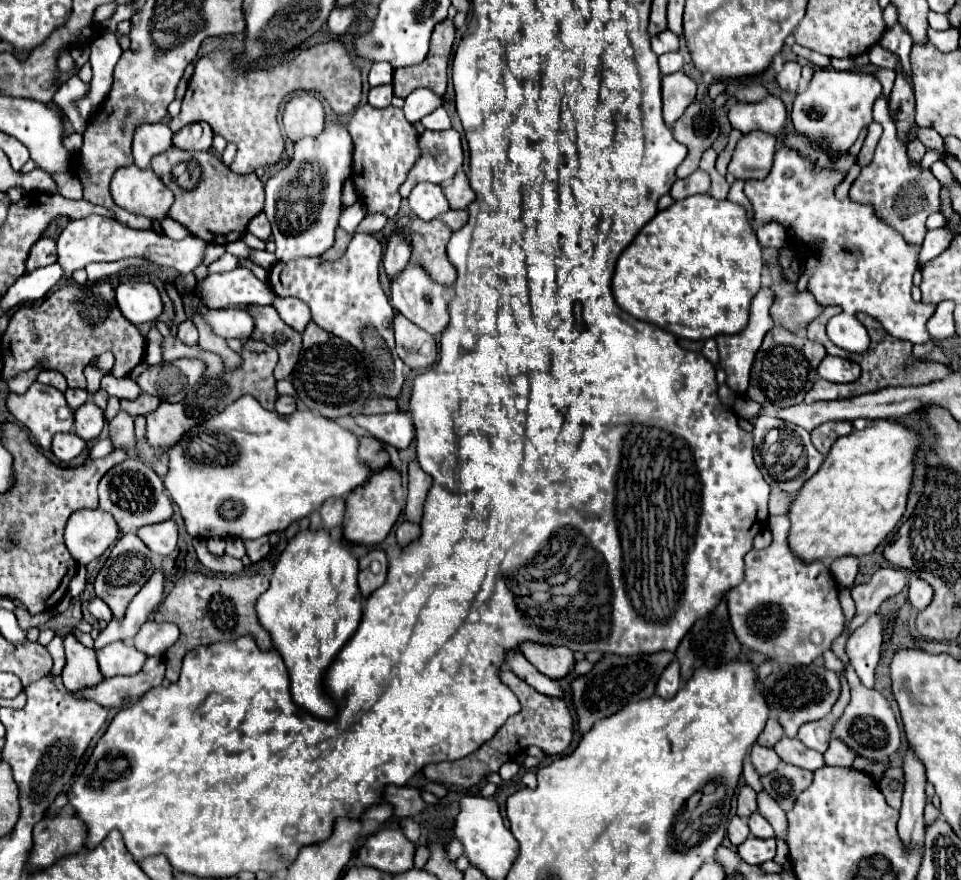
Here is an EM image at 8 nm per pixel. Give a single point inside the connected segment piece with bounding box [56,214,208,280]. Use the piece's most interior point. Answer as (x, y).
(95, 238)

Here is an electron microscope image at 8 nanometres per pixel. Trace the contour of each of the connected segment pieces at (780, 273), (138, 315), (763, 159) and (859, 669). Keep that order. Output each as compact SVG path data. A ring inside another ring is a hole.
M778 248L770 250L772 256L766 262L772 278L768 288L774 292L770 316L774 320L780 320L782 326L792 330L794 334L802 334L806 326L820 316L820 310L824 310L824 306L816 302L816 298L812 296L812 292L808 292L808 288L798 290L796 282L790 282L784 276L784 270L778 262Z
M124 282L116 286L116 302L124 318L132 324L154 322L162 312L160 294L154 284Z
M764 132L744 134L736 144L728 172L740 180L762 180L772 168L776 152L776 138Z
M872 614L866 624L856 628L846 642L846 654L850 658L850 666L856 670L858 678L864 686L874 686L874 670L880 660L882 648L882 616Z

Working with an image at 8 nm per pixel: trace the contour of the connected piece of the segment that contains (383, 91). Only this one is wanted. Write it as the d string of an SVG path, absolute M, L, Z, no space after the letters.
M386 84L386 86L376 86L376 88L370 88L368 92L368 102L376 108L386 108L392 100L392 84Z

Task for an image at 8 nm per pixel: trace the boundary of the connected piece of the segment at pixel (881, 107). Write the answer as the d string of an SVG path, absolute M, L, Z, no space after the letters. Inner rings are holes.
M880 96L874 102L874 122L882 124L884 132L876 146L874 160L860 172L856 182L850 188L850 200L870 204L876 212L876 216L898 230L908 244L920 246L926 236L926 218L936 212L936 206L940 206L940 182L934 178L930 170L922 170L920 166L910 166L910 160L906 156L906 148L896 138L896 126L888 114L888 100L886 96Z

